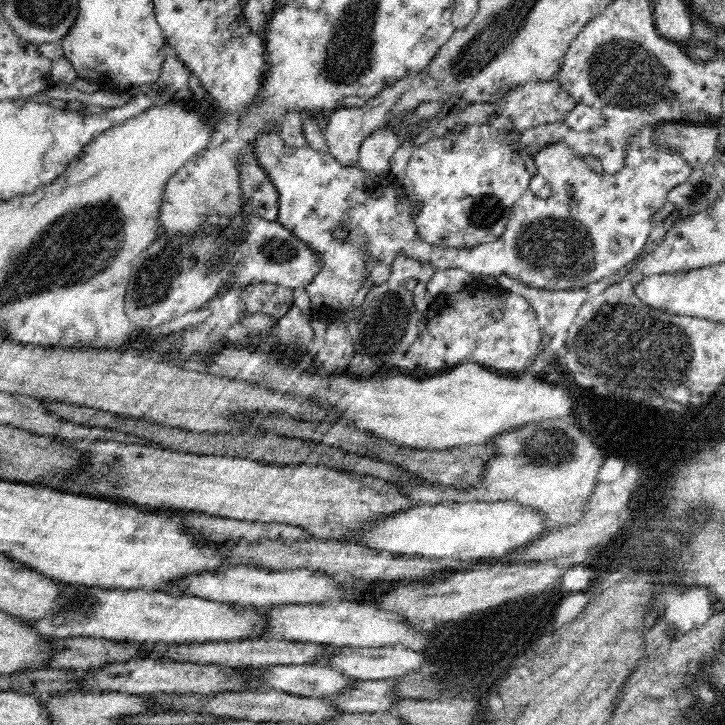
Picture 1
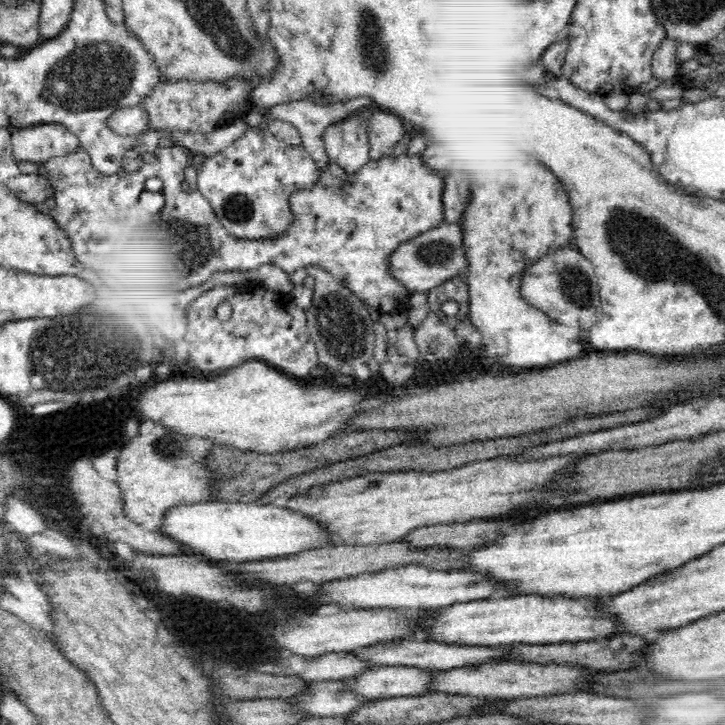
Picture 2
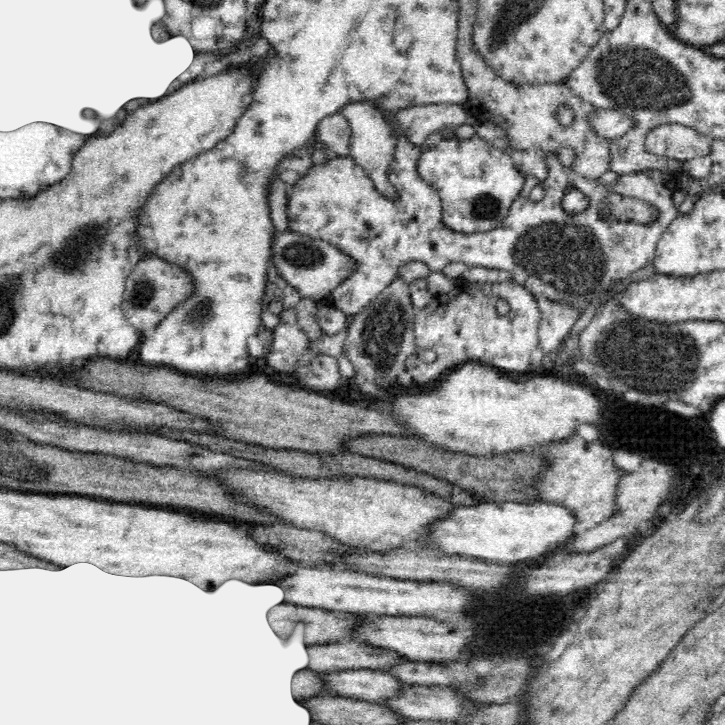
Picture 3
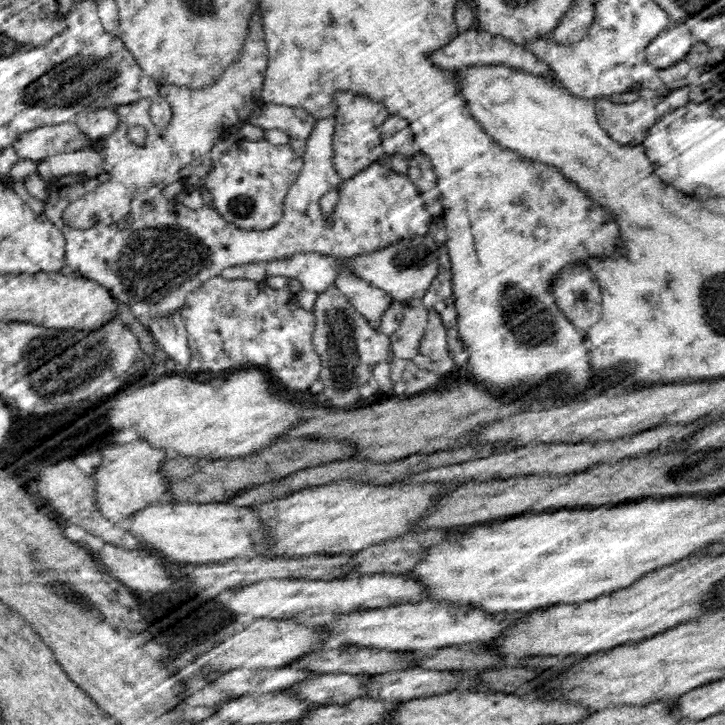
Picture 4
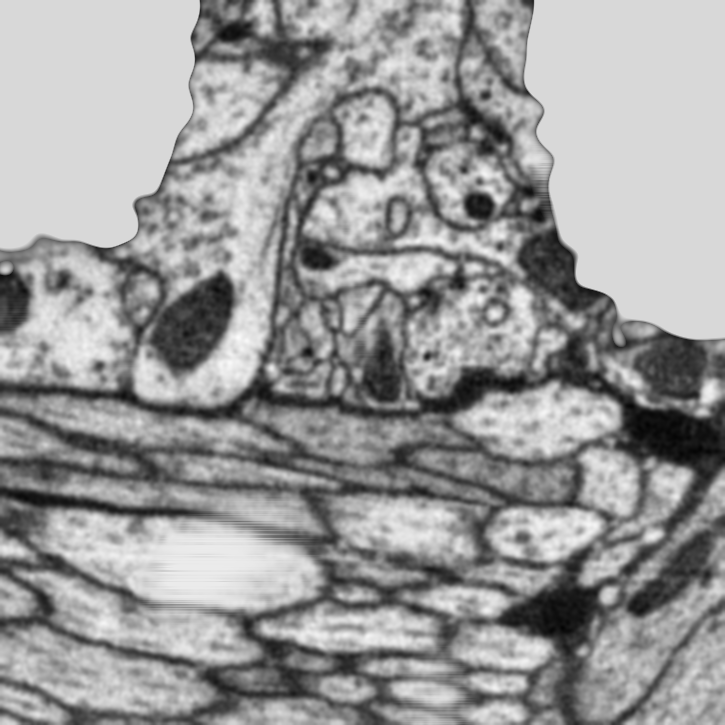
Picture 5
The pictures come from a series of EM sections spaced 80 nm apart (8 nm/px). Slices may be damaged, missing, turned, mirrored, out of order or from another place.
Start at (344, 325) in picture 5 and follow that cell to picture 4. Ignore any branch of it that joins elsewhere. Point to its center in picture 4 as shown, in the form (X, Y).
(152, 265)

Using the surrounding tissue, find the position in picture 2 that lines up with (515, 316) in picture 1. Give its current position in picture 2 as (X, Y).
(209, 316)

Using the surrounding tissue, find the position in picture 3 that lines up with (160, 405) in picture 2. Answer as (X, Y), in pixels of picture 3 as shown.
(564, 405)

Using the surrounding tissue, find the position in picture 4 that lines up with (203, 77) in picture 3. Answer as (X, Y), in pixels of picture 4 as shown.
(521, 77)

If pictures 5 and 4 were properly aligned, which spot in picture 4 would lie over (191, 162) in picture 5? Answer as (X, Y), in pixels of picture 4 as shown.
(533, 162)

